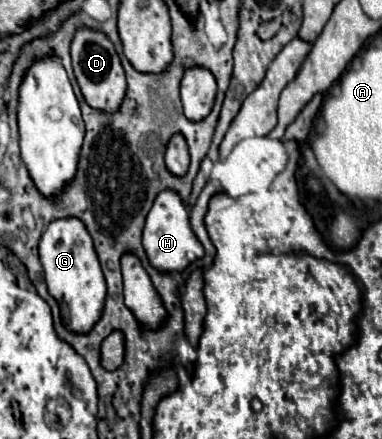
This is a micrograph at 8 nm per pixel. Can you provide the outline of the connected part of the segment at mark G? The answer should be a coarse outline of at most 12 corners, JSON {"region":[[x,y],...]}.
{"region":[[54,219],[38,247],[64,325],[98,321],[106,281],[86,225]]}

